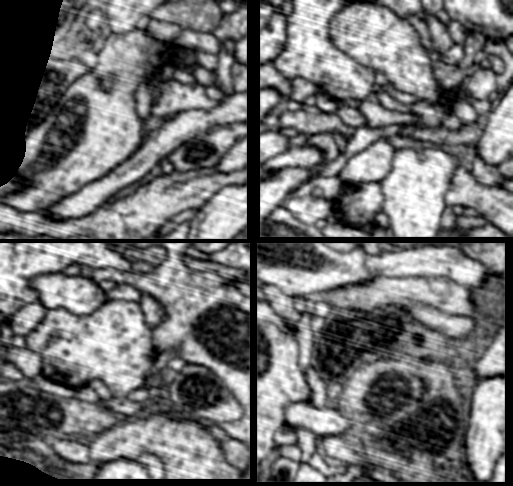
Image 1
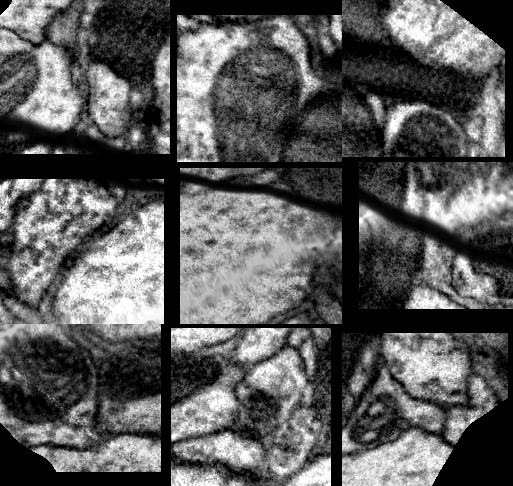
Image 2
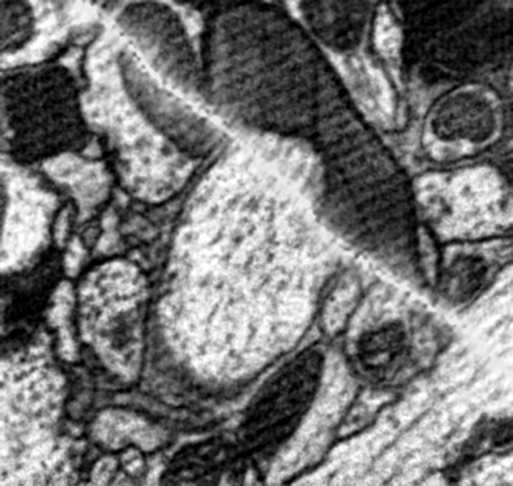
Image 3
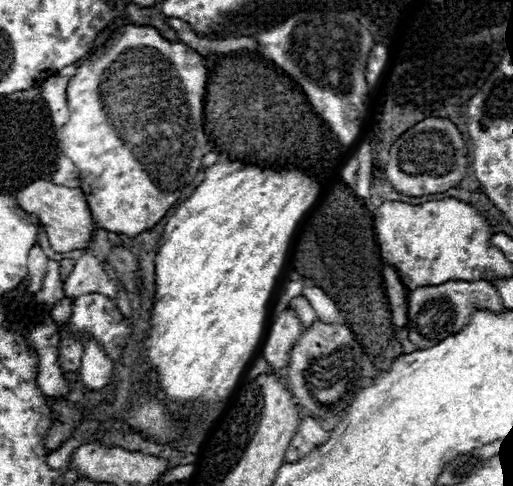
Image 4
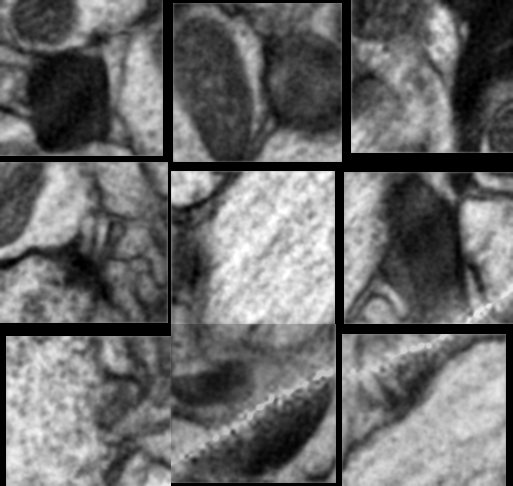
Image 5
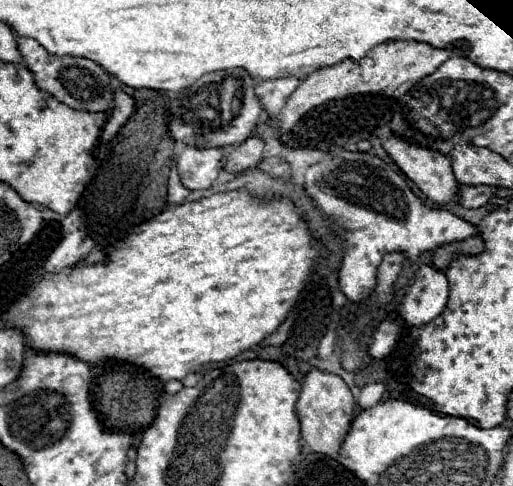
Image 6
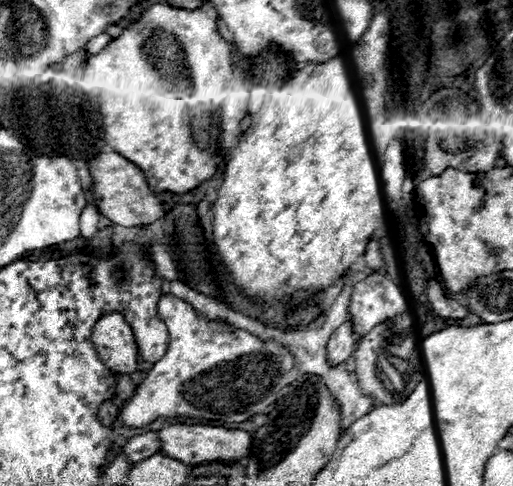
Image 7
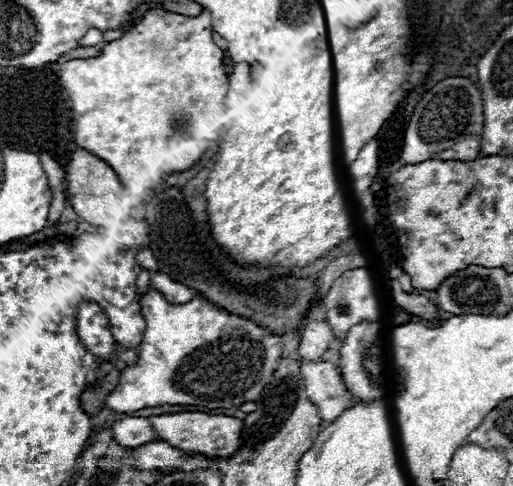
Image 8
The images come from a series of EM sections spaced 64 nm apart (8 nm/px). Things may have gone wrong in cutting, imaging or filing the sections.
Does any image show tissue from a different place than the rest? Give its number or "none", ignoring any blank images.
1

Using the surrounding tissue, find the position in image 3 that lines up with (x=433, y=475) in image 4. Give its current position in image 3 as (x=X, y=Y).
(x=481, y=443)

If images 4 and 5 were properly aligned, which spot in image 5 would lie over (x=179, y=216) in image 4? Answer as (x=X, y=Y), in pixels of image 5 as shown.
(x=227, y=192)

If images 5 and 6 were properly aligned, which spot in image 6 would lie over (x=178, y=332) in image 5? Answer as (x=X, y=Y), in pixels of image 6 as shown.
(x=369, y=260)

